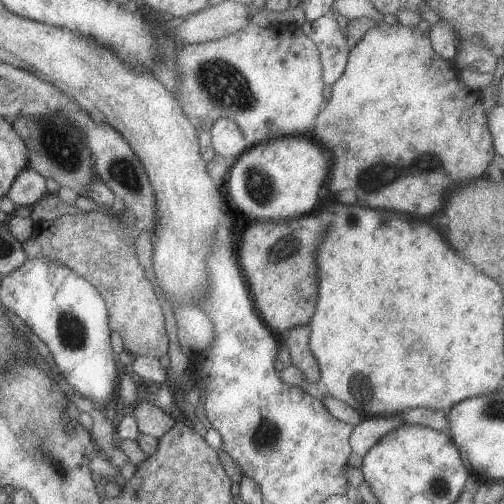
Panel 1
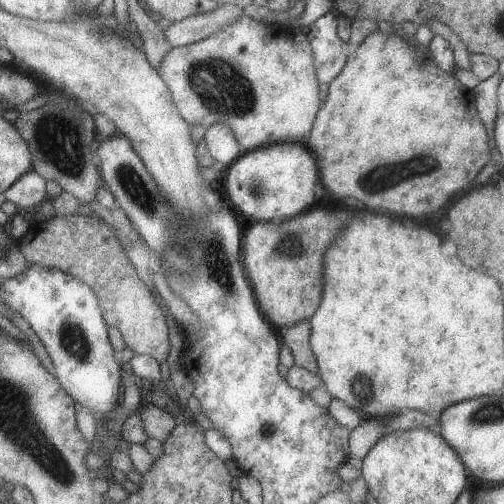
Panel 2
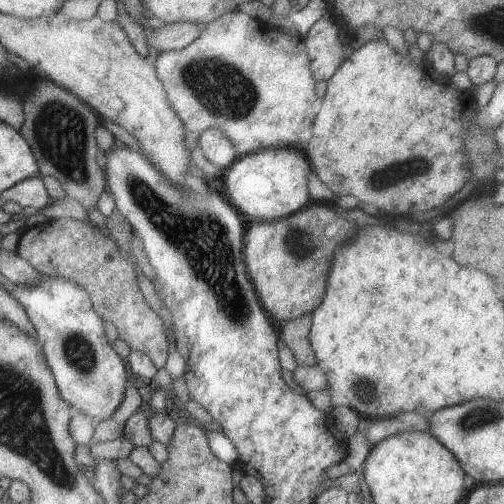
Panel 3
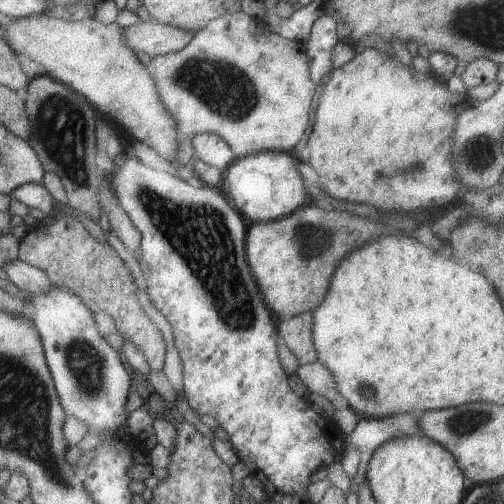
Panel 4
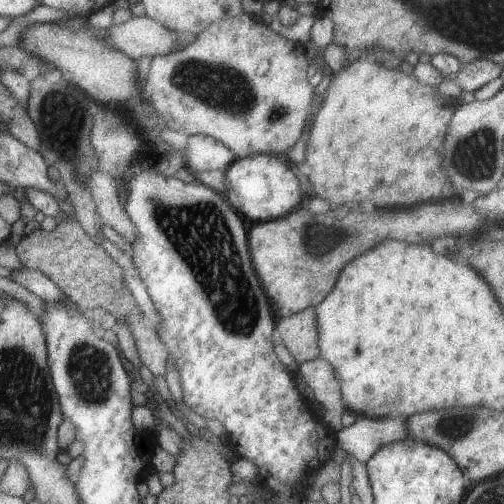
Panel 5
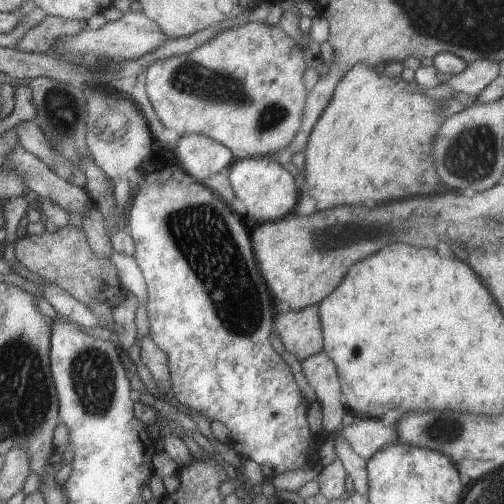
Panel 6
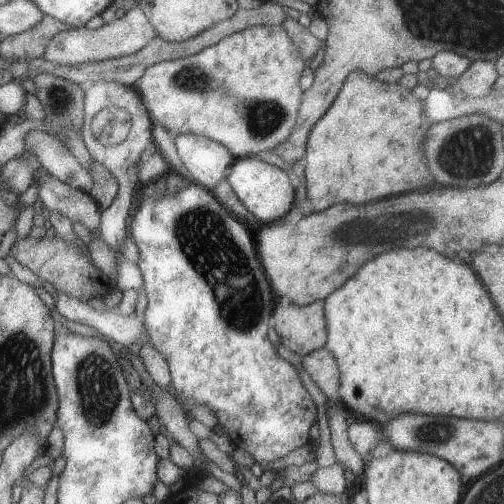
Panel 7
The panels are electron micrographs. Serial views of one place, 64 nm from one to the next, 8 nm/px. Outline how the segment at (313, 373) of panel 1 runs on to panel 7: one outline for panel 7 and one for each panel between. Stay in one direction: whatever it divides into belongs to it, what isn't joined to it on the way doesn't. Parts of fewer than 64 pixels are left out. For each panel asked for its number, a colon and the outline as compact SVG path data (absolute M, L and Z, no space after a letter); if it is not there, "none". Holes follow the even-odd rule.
2: M303 320L303 322L295 322L291 326L287 326L283 332L283 342L285 346L293 352L293 362L297 368L307 368L309 372L319 372L317 366L317 358L311 350L309 344L309 334L311 334L311 322Z
3: M311 314L309 316L301 316L297 320L289 320L277 326L279 330L279 338L293 350L295 362L297 366L315 366L317 358L311 346Z
4: M307 310L293 318L277 320L277 334L285 346L293 352L299 366L317 362L317 350L313 346L313 312Z
5: M305 308L297 314L291 312L277 314L275 332L279 334L281 342L285 344L289 354L297 360L299 366L303 362L315 360L321 354L315 308Z
6: M319 304L303 310L287 310L277 306L273 316L273 330L279 334L285 352L297 356L299 362L323 352L323 328L319 318Z
7: M325 300L313 302L309 306L277 302L273 308L271 324L279 334L279 344L289 348L297 358L325 348L327 324L323 308Z

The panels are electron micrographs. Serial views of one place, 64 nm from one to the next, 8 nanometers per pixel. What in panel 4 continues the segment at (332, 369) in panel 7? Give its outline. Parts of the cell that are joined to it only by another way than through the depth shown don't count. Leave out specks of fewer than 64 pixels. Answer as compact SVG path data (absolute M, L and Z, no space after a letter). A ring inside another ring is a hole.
M319 360L313 362L313 364L299 366L295 374L309 388L309 394L315 392L315 394L323 396L329 402L333 402L333 400L337 400L341 396L339 390L337 390L337 384L335 384L335 378L333 378L331 370L327 370L327 366L323 362L319 362Z

